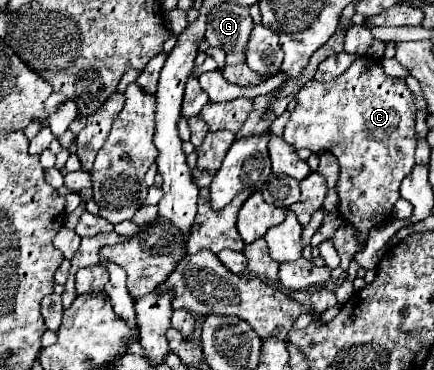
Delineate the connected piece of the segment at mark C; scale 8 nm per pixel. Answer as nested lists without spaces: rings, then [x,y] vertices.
[[[359,57],[355,63],[337,79],[329,83],[307,81],[301,91],[295,95],[295,109],[285,127],[283,139],[291,143],[295,149],[311,149],[313,153],[333,153],[339,161],[341,173],[337,181],[339,195],[339,213],[343,221],[353,225],[359,233],[359,251],[365,249],[369,231],[391,217],[391,209],[399,195],[401,181],[415,167],[415,97],[407,89],[403,79],[387,77],[379,65],[371,57]]]

